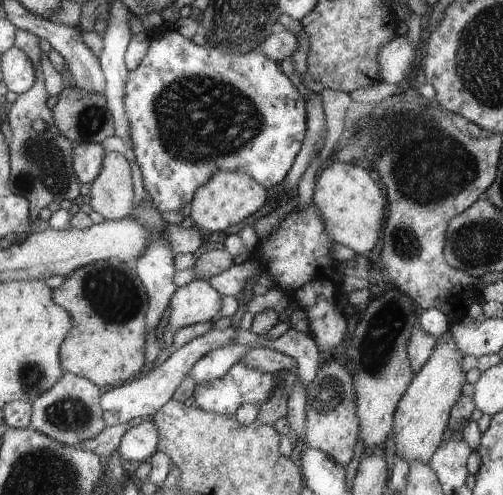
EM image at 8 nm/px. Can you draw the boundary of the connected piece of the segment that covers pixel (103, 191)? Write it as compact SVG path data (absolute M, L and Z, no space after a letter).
M108 152L99 177L92 183L90 205L106 220L120 220L134 214L132 166L124 154Z

